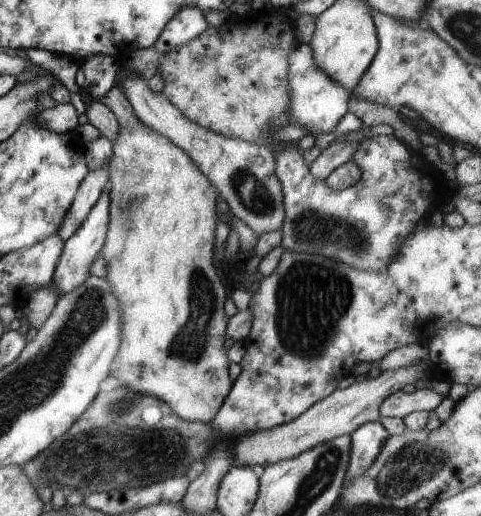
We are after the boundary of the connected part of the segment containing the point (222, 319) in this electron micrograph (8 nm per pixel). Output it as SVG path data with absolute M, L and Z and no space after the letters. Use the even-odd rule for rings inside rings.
M114 81L113 86L101 97L101 102L115 115L119 125L117 138L112 141L111 158L107 161L109 171L109 222L107 225L107 236L104 245L99 251L108 266L108 273L103 278L108 280L113 294L117 297L121 309L121 342L119 343L116 359L112 361L113 367L109 370L108 376L117 379L118 386L124 390L144 392L148 395L158 397L163 401L180 419L202 423L209 421L216 415L217 409L222 405L226 394L232 387L228 376L228 358L226 358L224 343L225 327L228 318L222 310L222 304L227 299L230 287L221 283L218 278L220 272L212 266L212 251L214 243L214 227L218 217L216 209L217 190L210 183L210 180L199 170L199 167L188 157L188 154L181 150L172 140L156 133L152 128L146 127L133 113L128 98Z

